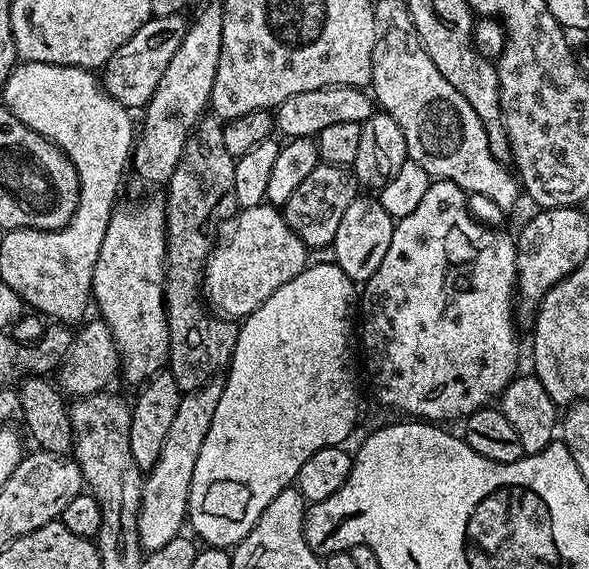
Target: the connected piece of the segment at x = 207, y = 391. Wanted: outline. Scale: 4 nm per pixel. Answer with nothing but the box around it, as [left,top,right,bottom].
[137,377,225,552]

